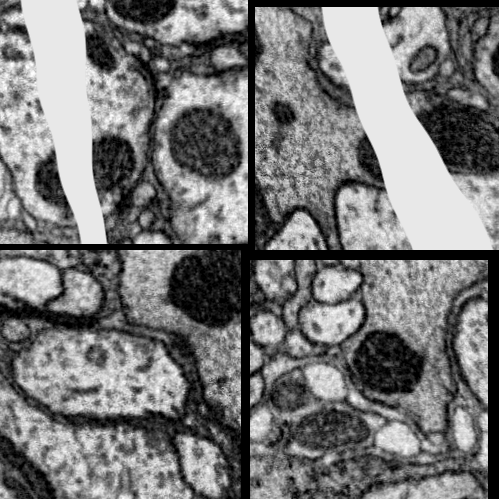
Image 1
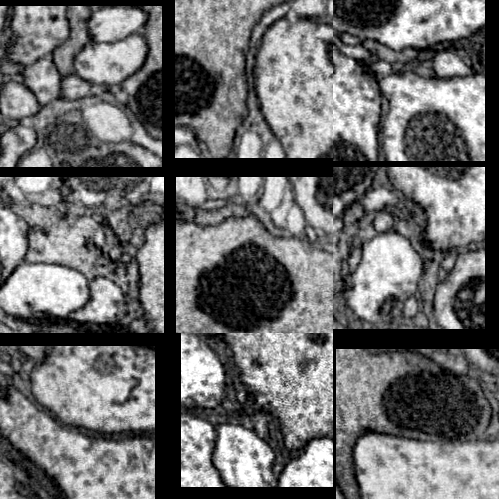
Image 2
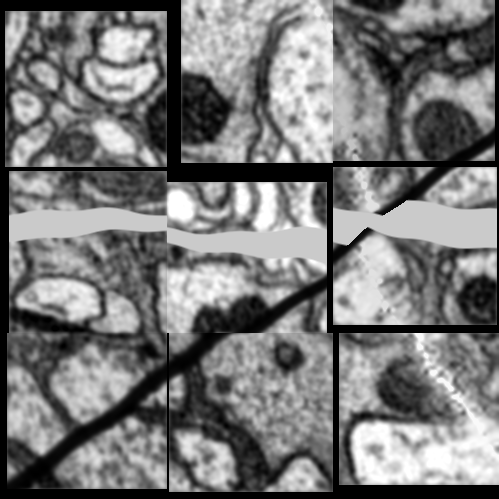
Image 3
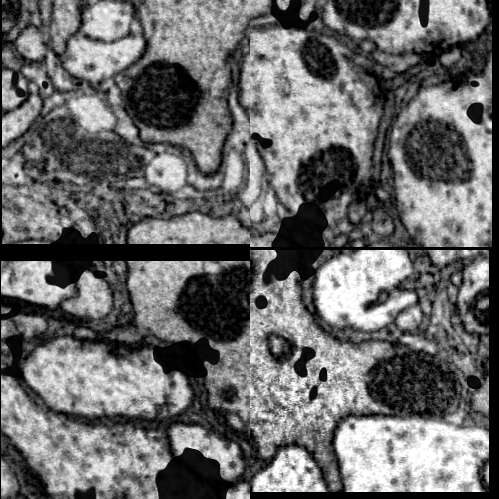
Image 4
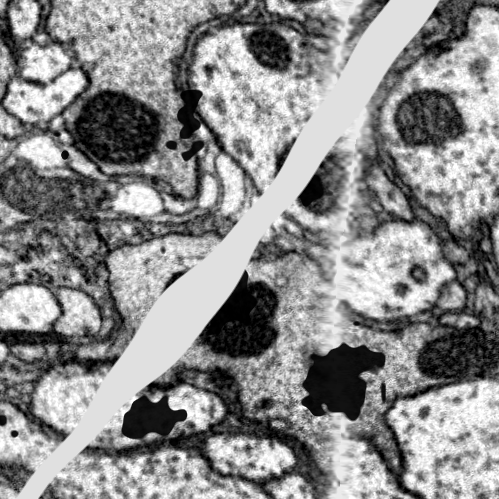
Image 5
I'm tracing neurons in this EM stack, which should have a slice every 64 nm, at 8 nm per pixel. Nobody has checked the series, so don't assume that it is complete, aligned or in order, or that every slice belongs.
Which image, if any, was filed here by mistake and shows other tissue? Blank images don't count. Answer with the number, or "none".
none

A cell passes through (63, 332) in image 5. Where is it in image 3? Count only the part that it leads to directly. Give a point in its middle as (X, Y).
(123, 321)

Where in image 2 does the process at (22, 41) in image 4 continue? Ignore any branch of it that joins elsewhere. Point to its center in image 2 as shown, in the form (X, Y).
(43, 78)

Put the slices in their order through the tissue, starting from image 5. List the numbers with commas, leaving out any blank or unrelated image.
5, 4, 3, 1, 2

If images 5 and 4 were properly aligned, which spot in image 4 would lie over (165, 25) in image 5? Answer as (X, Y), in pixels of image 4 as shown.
(229, 9)

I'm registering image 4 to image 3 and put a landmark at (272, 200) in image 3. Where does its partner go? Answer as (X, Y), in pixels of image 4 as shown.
(257, 173)

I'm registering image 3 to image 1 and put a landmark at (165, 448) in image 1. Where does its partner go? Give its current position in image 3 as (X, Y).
(176, 453)

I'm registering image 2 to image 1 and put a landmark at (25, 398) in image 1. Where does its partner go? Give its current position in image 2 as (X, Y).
(35, 407)

